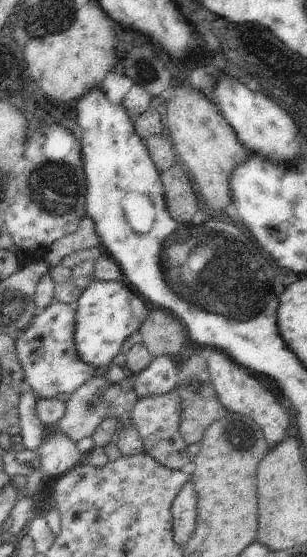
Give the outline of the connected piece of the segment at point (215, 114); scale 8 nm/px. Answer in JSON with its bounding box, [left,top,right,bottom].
[166,86,247,212]

